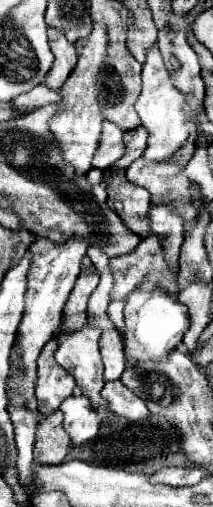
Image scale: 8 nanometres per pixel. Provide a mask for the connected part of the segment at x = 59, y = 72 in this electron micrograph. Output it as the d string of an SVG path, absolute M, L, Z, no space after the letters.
M49 28L47 36L49 36L51 52L55 54L55 62L47 74L47 86L51 86L53 90L59 90L77 64L77 48L75 44L67 42L67 38L59 30Z

